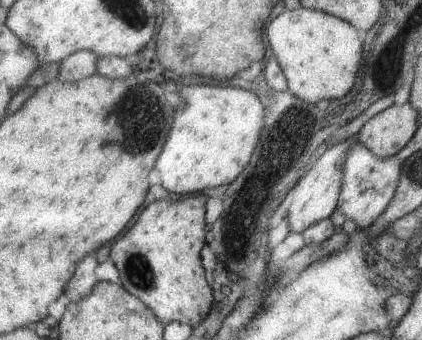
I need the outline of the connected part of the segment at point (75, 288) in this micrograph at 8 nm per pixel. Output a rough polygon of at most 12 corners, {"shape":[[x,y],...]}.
{"shape":[[96,253],[79,262],[65,295],[78,302],[94,292],[99,281]]}

